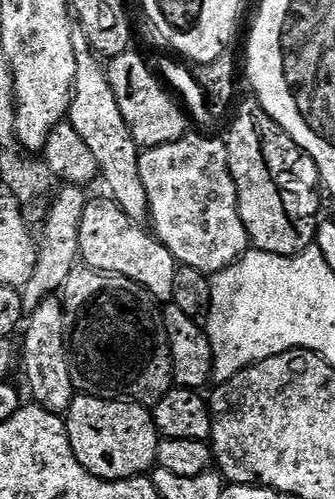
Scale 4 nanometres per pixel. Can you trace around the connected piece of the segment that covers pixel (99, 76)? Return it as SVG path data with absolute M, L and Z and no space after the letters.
M79 53L76 57L77 73L71 96L69 122L93 151L98 166L104 172L107 170L115 174L115 187L119 190L118 202L124 208L132 209L138 203L140 206L144 193L139 182L136 160L133 155L131 159L130 155L132 144L129 142L127 122L121 113L119 102L115 99L111 82L107 79L107 71L99 68L100 60L94 54L86 54Z

